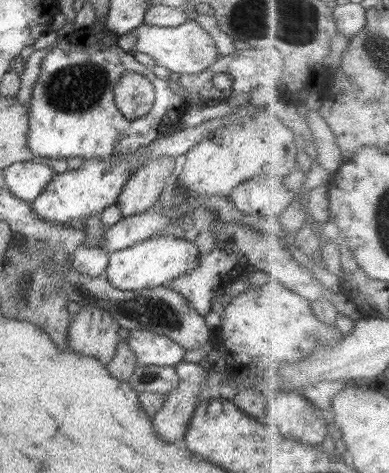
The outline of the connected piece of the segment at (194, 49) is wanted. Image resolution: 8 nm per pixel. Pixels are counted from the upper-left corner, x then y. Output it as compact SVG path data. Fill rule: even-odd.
M194 20L181 23L178 27L158 27L142 24L129 31L136 35L133 52L140 51L150 55L159 66L167 67L168 71L179 74L200 74L207 70L219 57L215 41L207 31Z

